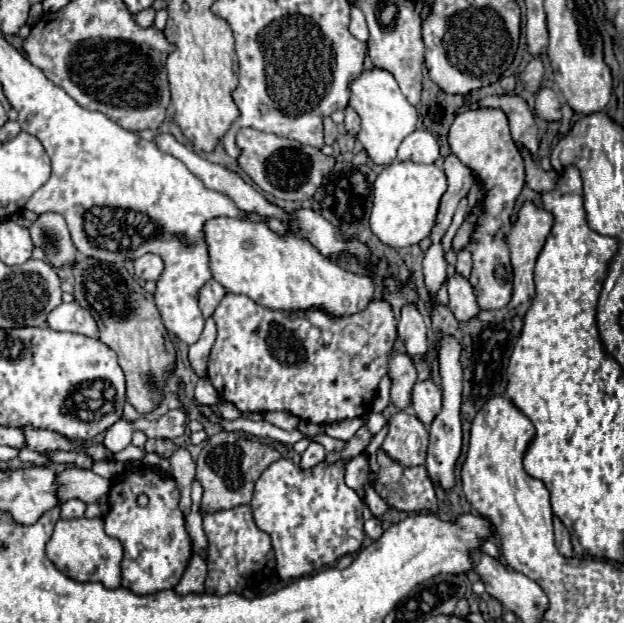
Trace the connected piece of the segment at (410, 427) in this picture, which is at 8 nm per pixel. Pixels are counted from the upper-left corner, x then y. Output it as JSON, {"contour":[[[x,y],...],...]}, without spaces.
{"contour":[[[398,411],[390,417],[390,431],[382,443],[382,449],[406,467],[424,465],[428,449],[428,431],[416,415]]]}

